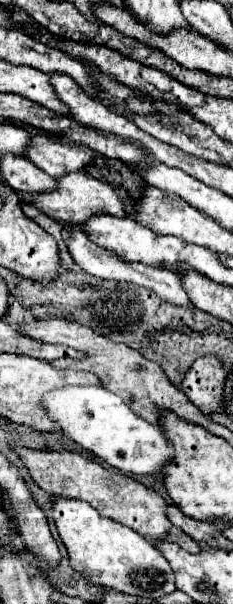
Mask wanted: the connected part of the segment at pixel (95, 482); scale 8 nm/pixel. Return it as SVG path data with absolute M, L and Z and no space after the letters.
M17 448L17 454L25 462L31 478L49 494L63 496L63 498L77 498L89 502L99 514L107 516L113 522L129 526L137 530L147 540L167 540L179 544L187 552L201 552L201 546L191 540L191 536L183 534L177 526L173 526L167 518L167 502L151 488L143 486L141 482L133 480L131 476L101 466L89 458L83 458L75 452L37 452L29 448Z

